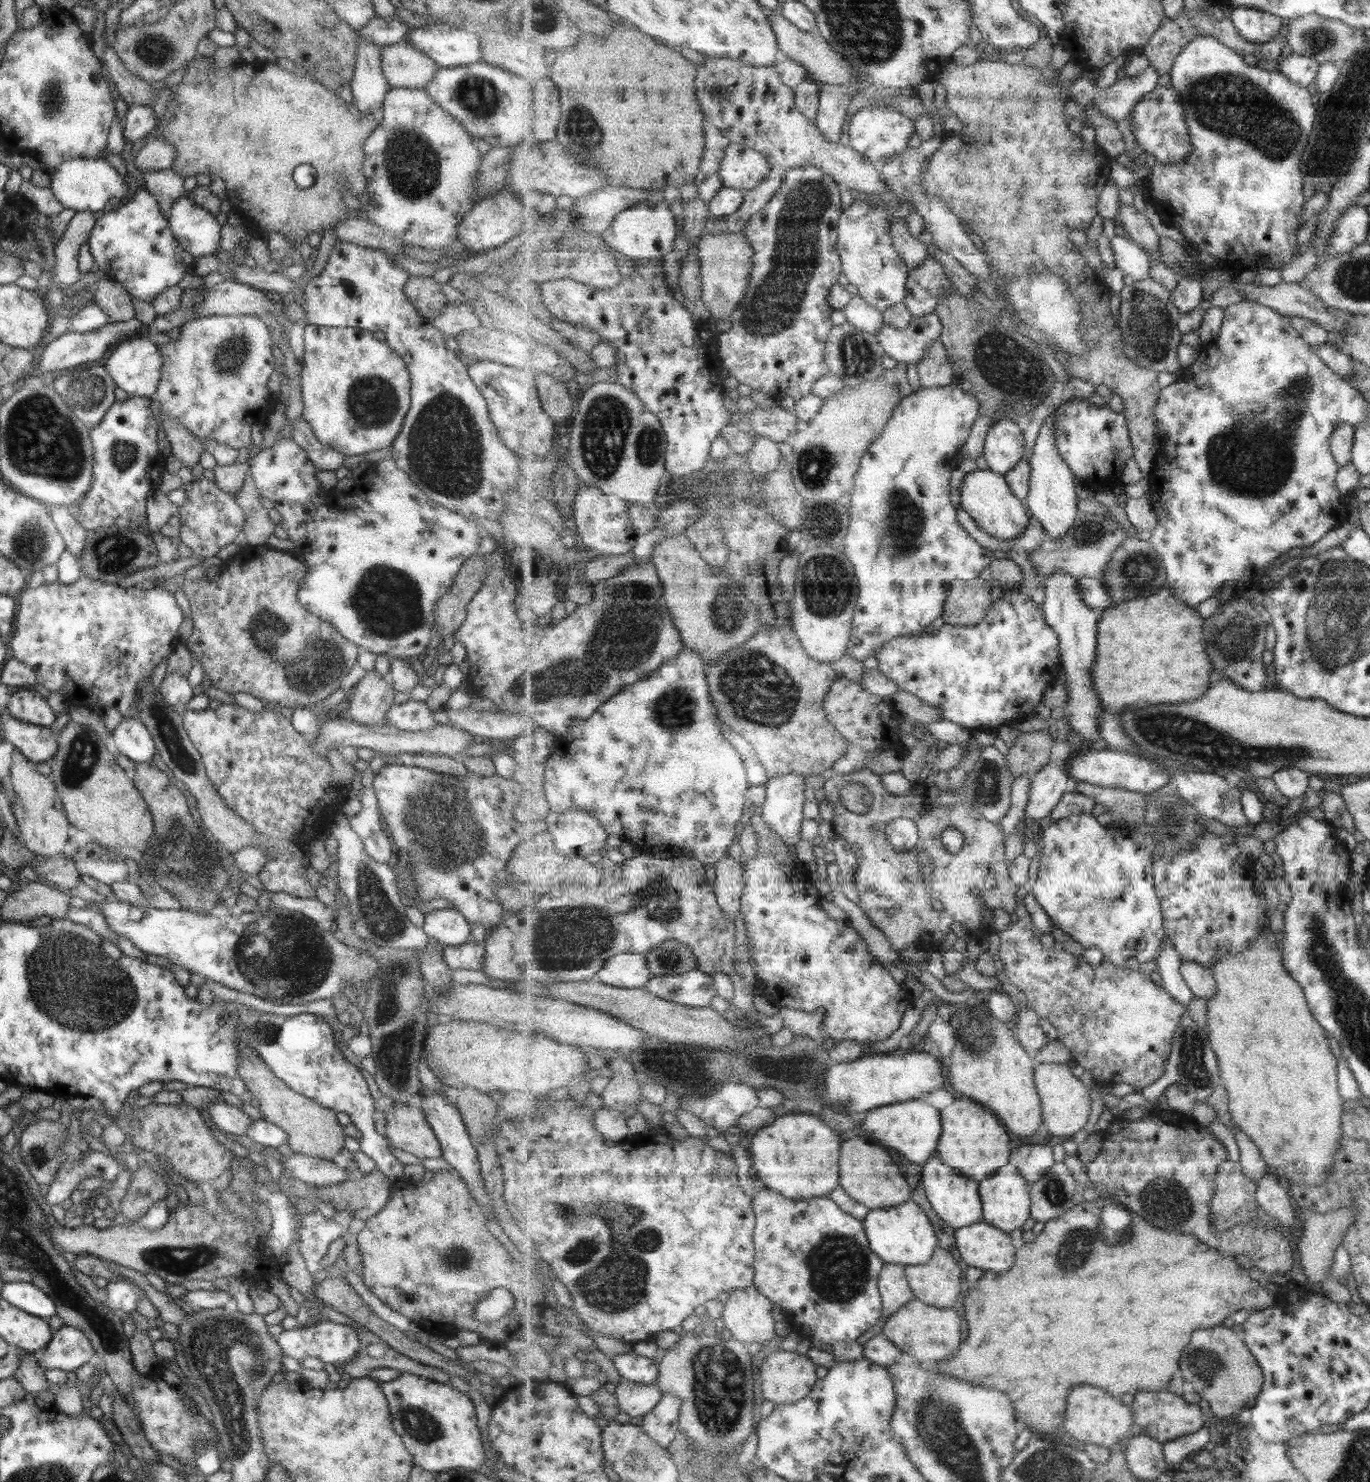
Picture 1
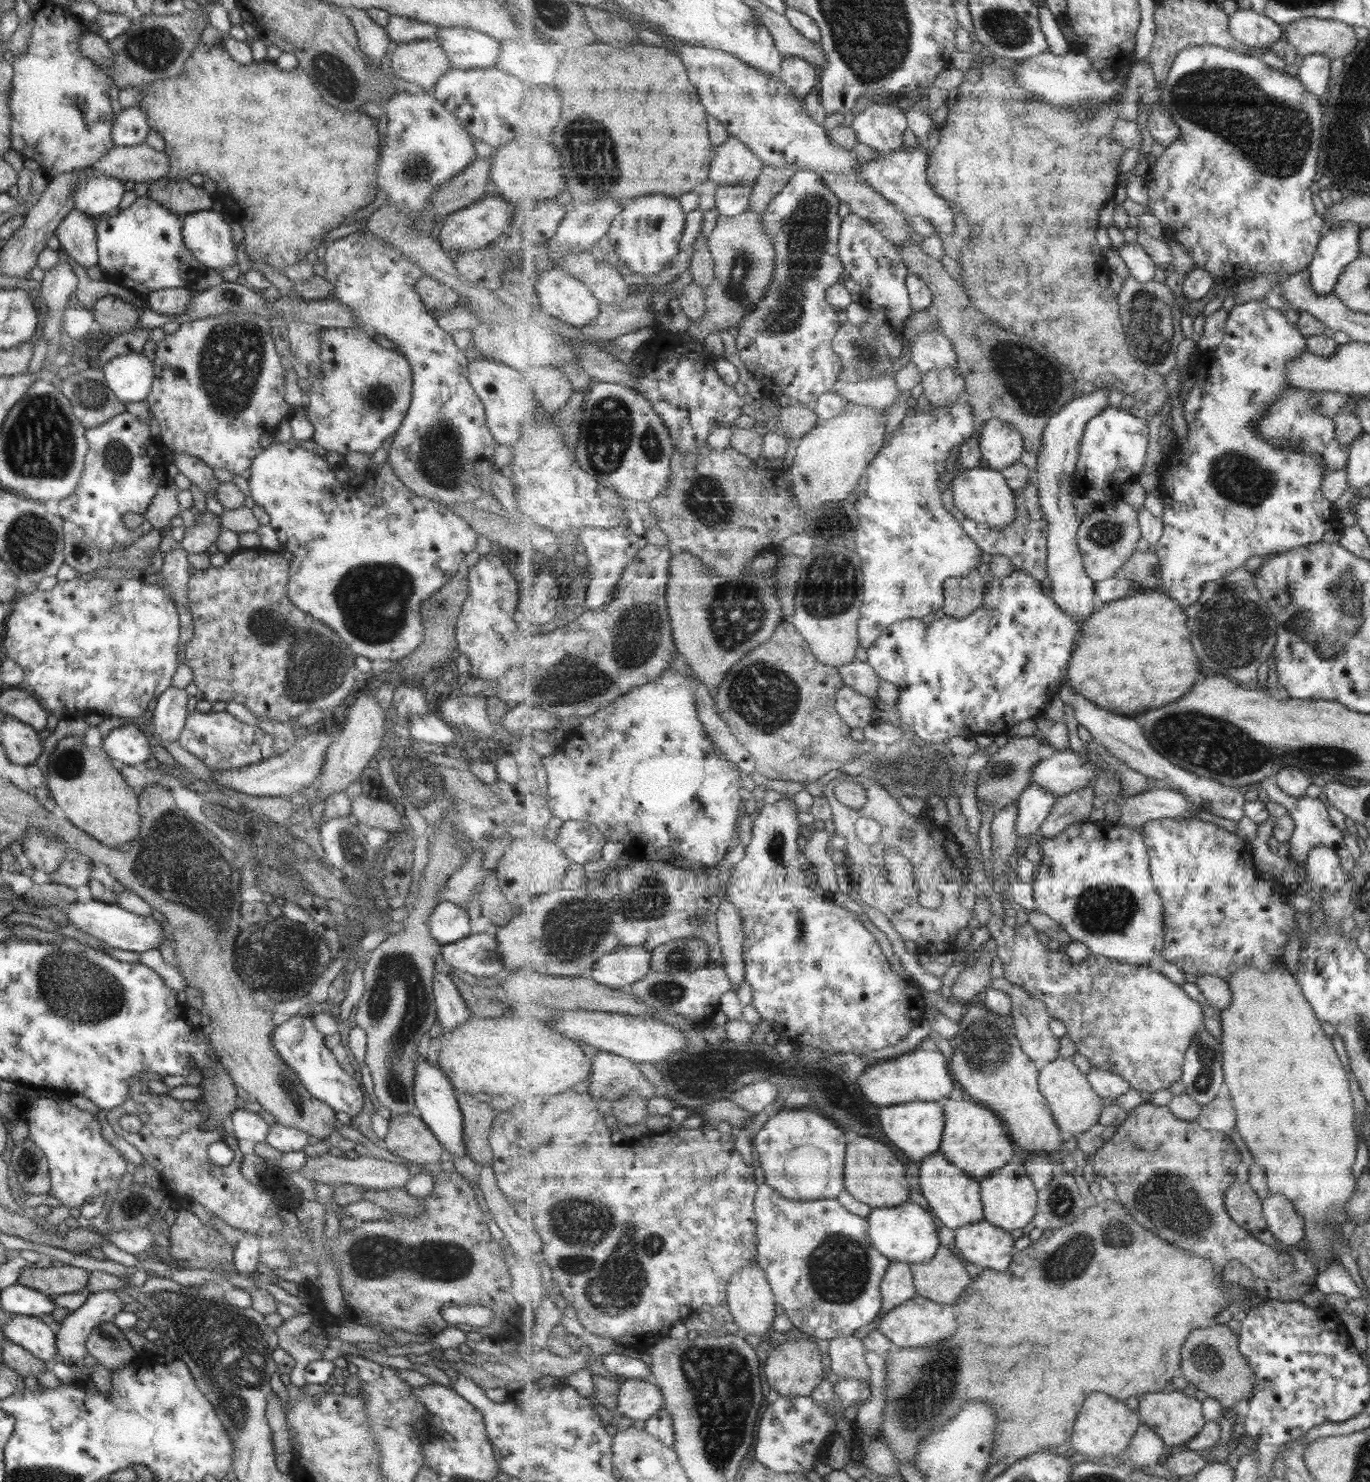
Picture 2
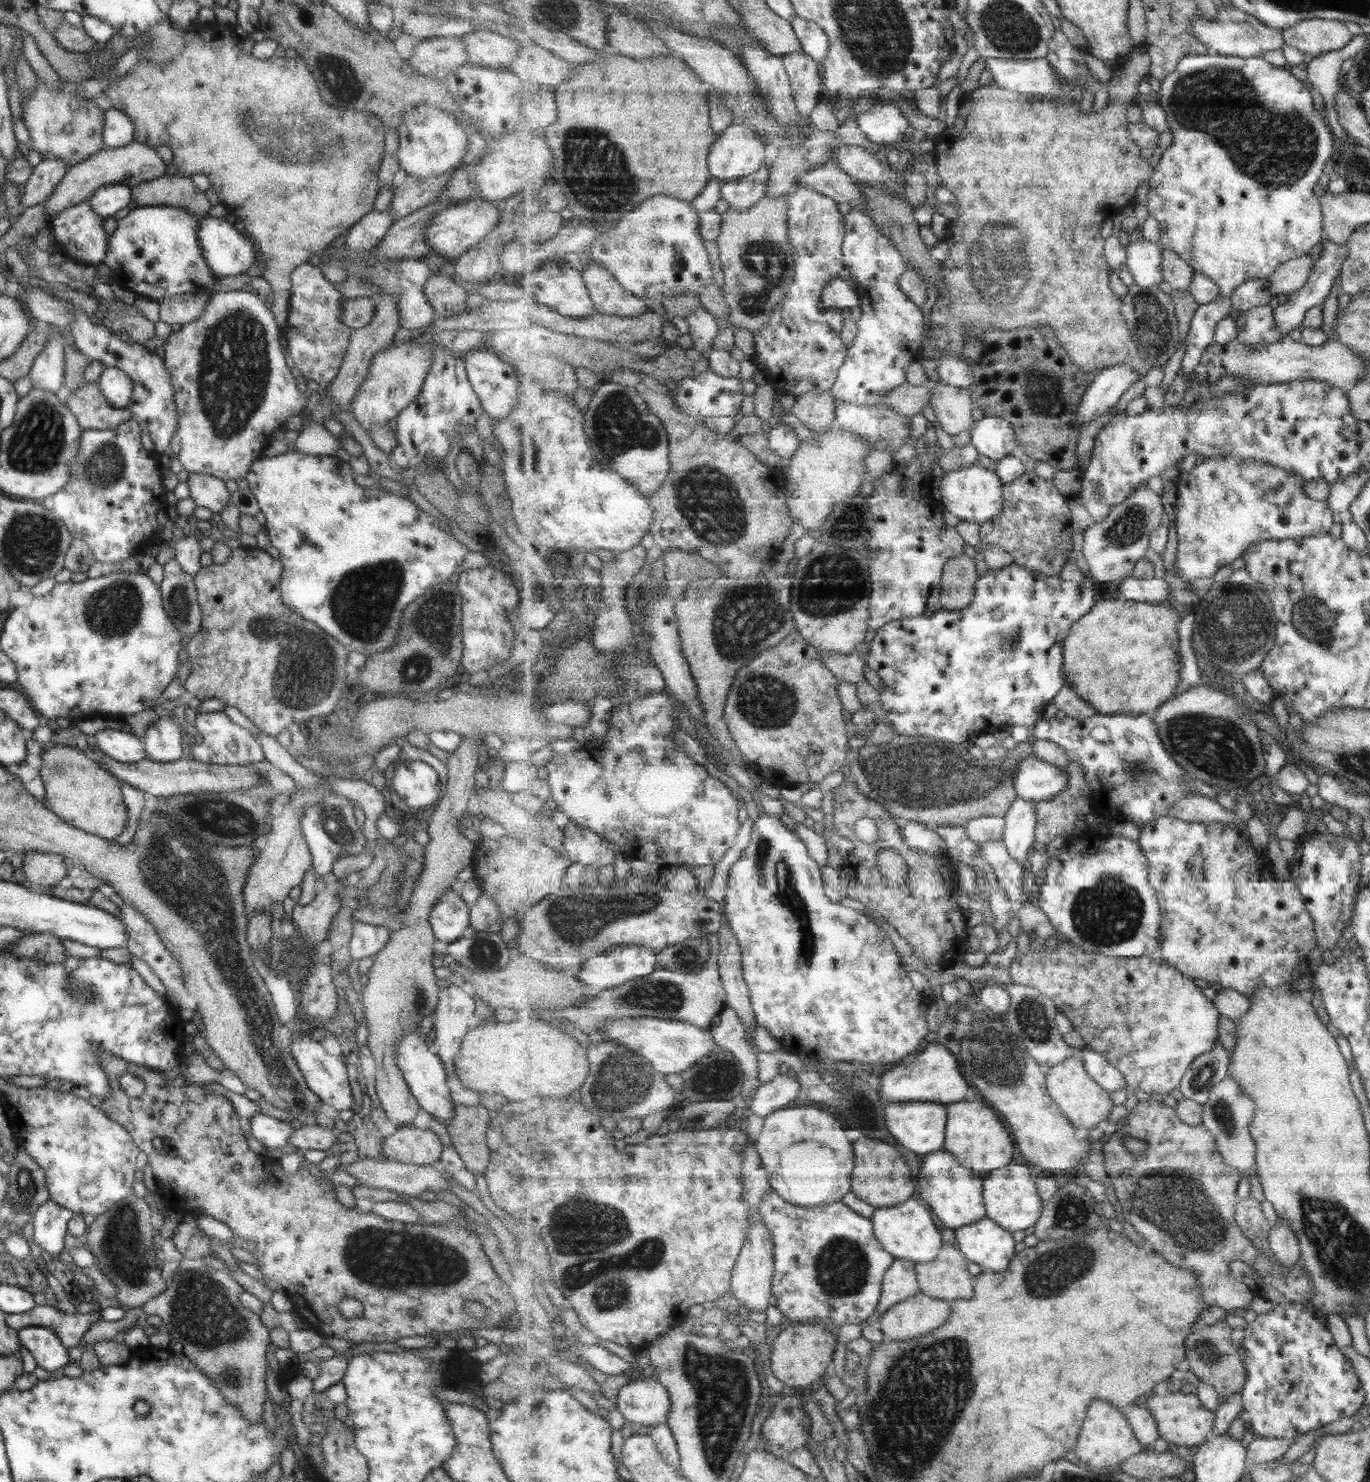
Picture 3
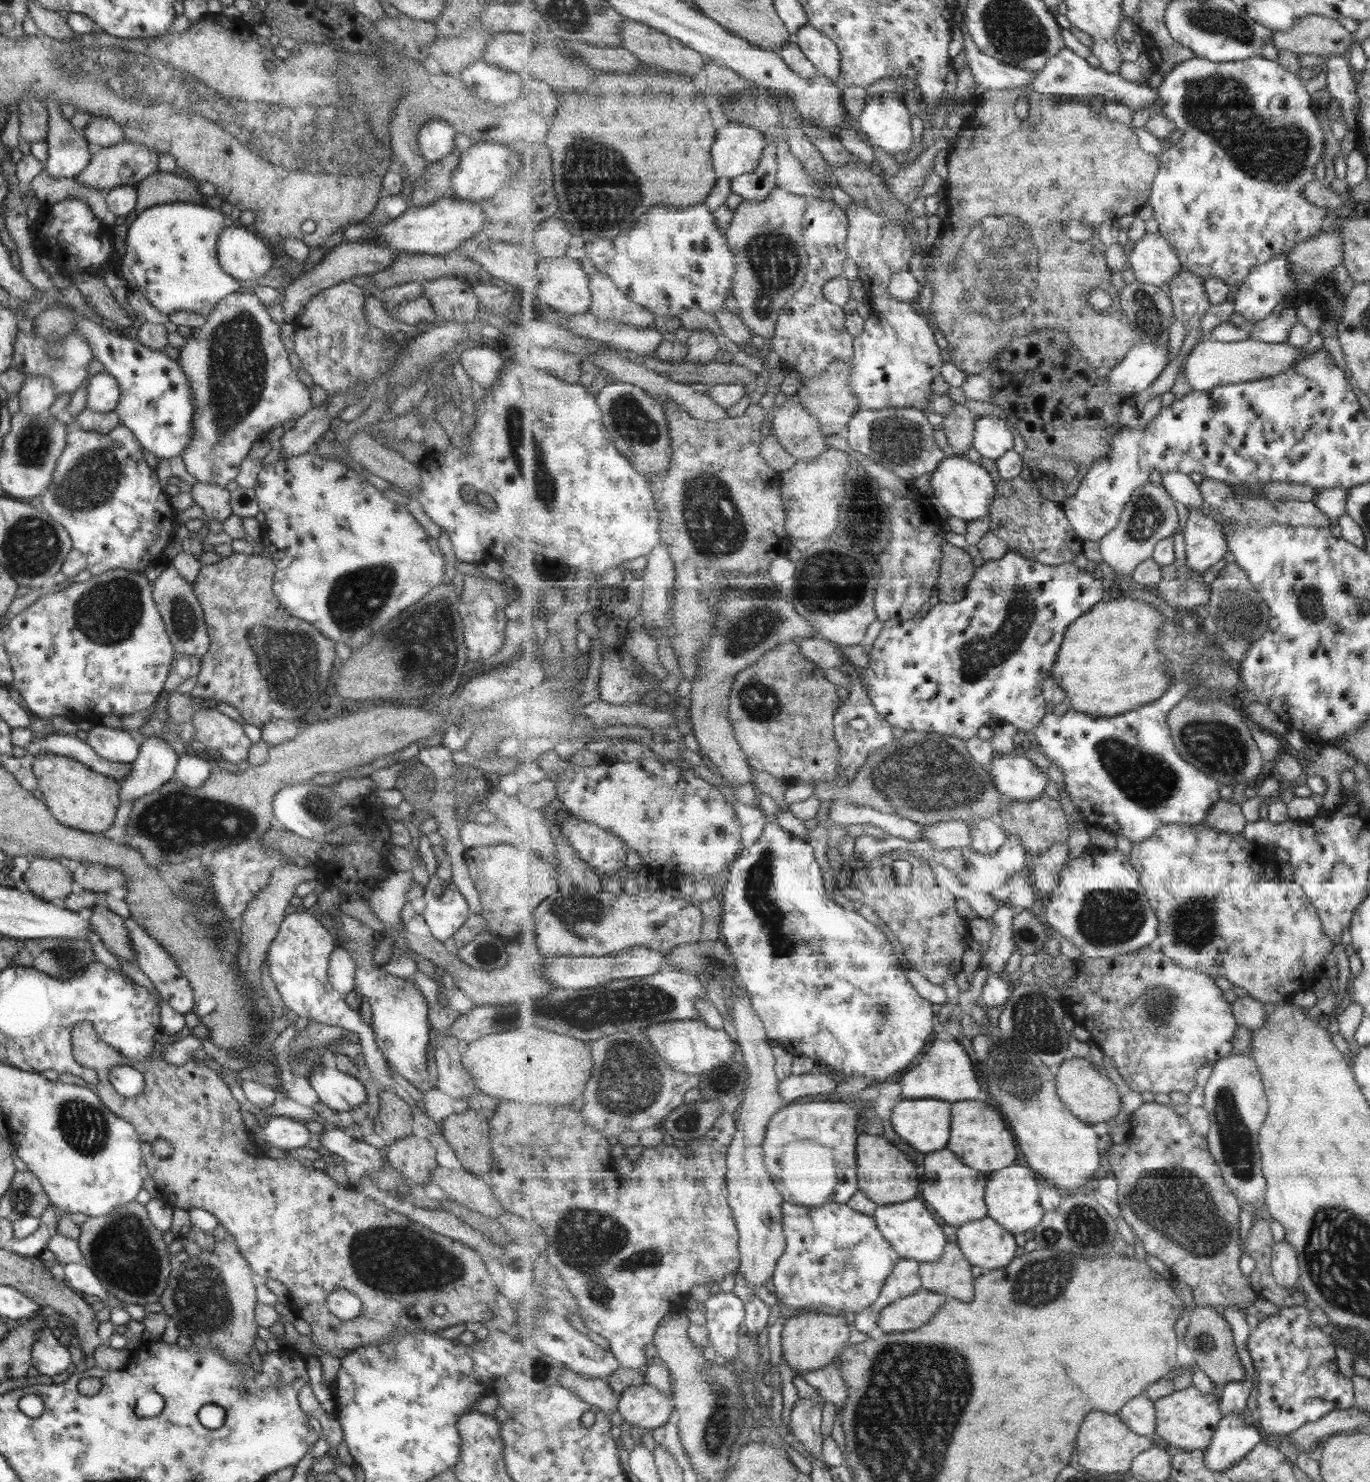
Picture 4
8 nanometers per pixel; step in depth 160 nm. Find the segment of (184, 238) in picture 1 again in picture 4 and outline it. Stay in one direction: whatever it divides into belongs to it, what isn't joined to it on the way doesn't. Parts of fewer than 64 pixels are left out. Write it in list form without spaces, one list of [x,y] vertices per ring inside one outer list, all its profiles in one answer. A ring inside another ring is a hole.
[[[225,223],[219,231],[216,240],[217,263],[223,273],[237,281],[250,280],[255,284],[257,278],[265,274],[271,268],[275,253],[257,238],[250,228],[233,227]]]

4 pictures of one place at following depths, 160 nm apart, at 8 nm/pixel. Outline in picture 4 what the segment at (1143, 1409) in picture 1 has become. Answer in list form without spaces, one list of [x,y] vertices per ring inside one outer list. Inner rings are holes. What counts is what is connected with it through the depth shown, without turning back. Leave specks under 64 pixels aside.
[[[1197,1387],[1175,1391],[1169,1396],[1154,1401],[1156,1408],[1157,1435],[1169,1445],[1187,1450],[1209,1448],[1213,1435],[1217,1432],[1223,1411],[1219,1410],[1219,1397],[1215,1394],[1203,1394]]]

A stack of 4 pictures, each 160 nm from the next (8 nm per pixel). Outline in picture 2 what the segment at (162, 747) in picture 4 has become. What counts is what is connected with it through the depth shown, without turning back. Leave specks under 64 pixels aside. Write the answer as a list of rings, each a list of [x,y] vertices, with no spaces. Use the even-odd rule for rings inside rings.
[[[175,686],[165,688],[156,698],[152,712],[154,733],[161,742],[177,740],[179,731],[184,727],[187,714],[188,695]]]

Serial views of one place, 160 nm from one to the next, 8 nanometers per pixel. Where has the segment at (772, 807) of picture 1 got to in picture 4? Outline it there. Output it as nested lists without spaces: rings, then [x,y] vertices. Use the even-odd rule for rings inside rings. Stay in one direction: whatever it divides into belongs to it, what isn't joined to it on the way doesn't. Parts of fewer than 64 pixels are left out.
[[[769,819],[765,825],[761,838],[751,847],[742,848],[740,856],[729,867],[729,877],[725,887],[725,893],[721,898],[724,903],[724,915],[722,916],[722,941],[724,941],[732,955],[736,959],[739,977],[750,994],[752,1005],[756,1013],[764,1022],[768,1038],[779,1042],[794,1055],[807,1056],[814,1062],[828,1064],[834,1070],[843,1074],[853,1075],[853,1078],[866,1078],[874,1083],[895,1080],[905,1070],[916,1064],[919,1054],[925,1050],[929,1036],[933,1034],[933,1008],[931,1002],[919,996],[915,986],[907,980],[907,973],[901,968],[900,960],[893,952],[893,946],[885,932],[877,925],[872,924],[857,911],[857,905],[853,908],[841,907],[831,899],[825,890],[825,880],[819,862],[815,860],[813,846],[805,842],[800,836],[788,833],[775,820]]]

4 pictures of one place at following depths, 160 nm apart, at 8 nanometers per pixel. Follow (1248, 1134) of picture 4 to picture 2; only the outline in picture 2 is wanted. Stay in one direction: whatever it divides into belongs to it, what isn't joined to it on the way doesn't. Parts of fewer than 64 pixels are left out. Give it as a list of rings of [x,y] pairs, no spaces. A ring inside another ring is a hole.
[[[1231,1096],[1229,1098],[1216,1097],[1204,1106],[1197,1122],[1207,1130],[1222,1132],[1231,1136],[1231,1131],[1237,1128],[1237,1110]]]

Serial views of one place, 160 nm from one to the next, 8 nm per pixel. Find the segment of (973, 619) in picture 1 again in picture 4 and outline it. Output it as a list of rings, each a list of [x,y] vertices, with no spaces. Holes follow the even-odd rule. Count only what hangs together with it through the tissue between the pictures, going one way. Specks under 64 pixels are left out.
[[[950,542],[943,546],[944,560],[940,568],[940,580],[936,586],[936,599],[955,603],[966,598],[968,584],[973,580],[976,566],[970,548],[959,548]]]

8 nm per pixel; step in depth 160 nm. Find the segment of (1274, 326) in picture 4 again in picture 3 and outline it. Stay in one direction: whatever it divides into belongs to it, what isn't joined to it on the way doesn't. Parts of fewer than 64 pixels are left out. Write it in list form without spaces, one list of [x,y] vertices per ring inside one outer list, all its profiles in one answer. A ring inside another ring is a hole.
[[[1326,240],[1319,252],[1320,258],[1317,258],[1313,264],[1313,273],[1311,273],[1307,284],[1291,293],[1286,303],[1274,308],[1274,317],[1284,338],[1289,337],[1295,328],[1302,328],[1301,324],[1305,320],[1307,310],[1321,306],[1333,286],[1333,280],[1339,278],[1339,267],[1347,255],[1345,251],[1344,244],[1335,244]]]

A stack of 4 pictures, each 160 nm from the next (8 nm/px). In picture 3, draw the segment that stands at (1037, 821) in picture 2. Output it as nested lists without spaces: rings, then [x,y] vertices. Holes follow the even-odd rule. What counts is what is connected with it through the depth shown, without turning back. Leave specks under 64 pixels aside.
[[[1018,797],[1004,817],[1006,829],[1003,841],[1011,856],[1026,868],[1029,866],[1031,848],[1036,842],[1038,816],[1035,803]]]

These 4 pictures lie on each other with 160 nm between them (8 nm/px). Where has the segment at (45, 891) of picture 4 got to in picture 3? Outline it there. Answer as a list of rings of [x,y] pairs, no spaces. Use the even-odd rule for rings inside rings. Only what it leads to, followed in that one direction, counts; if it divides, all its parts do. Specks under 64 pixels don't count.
[[[25,852],[20,869],[25,880],[46,890],[66,876],[67,868],[63,858],[63,855],[55,853]]]

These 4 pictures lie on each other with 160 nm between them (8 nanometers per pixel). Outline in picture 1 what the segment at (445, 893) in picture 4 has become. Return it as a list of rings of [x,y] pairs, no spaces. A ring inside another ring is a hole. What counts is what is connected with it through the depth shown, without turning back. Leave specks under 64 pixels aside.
[[[453,908],[427,912],[422,923],[423,932],[445,946],[459,946],[469,940],[472,927],[472,924]]]

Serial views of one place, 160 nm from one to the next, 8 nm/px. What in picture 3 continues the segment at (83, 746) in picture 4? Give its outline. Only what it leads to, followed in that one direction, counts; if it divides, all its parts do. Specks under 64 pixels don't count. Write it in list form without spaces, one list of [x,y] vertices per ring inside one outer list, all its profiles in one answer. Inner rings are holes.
[[[95,746],[91,752],[99,758],[101,765],[107,772],[110,772],[118,781],[130,784],[141,792],[147,792],[156,798],[167,798],[174,794],[197,794],[198,792],[227,792],[228,790],[245,790],[255,786],[260,780],[266,778],[253,767],[253,765],[211,765],[197,762],[194,759],[183,758],[175,762],[149,762],[144,759],[135,763],[121,763],[101,754]]]

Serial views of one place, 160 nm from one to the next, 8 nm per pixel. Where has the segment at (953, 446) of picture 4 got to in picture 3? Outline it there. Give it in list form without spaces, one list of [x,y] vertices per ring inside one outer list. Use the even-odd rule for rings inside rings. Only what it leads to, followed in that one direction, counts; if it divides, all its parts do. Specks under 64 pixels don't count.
[[[939,382],[932,387],[931,406],[942,430],[952,436],[969,432],[976,423],[973,409],[976,407],[969,389],[953,387]]]

